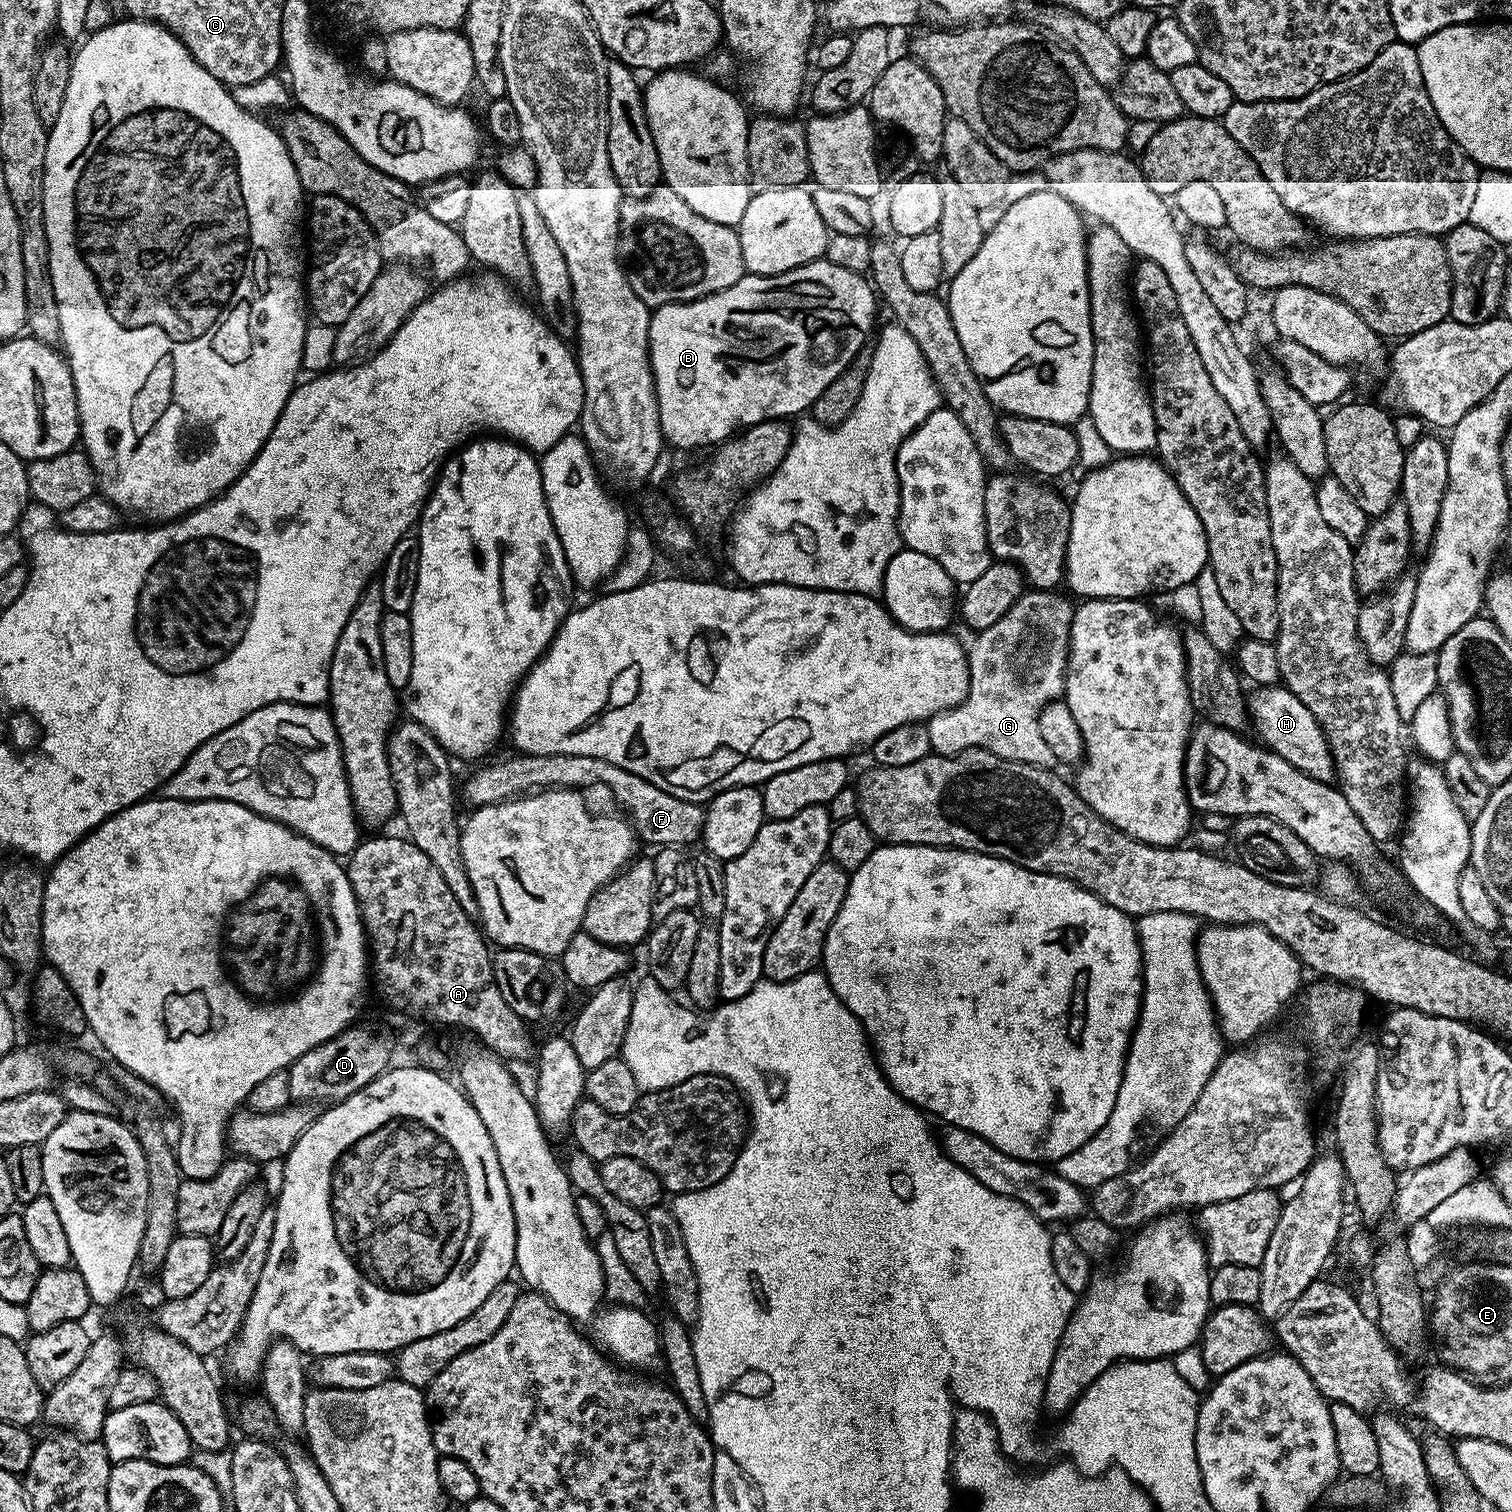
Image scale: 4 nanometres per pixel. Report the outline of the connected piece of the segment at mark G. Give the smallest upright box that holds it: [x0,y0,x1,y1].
[926,590,1074,768]

